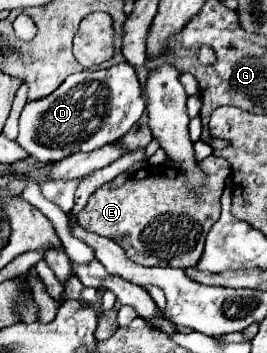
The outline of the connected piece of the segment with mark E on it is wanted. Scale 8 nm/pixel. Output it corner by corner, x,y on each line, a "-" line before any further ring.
209,155
199,161
199,169
205,173
205,185
193,193
189,189
185,173
169,165
147,165
135,171
121,187
99,187
87,201
85,209
77,215
81,227
117,241
127,257
145,267
193,267
197,265
203,243
219,219
219,197
229,177
229,163
221,157

